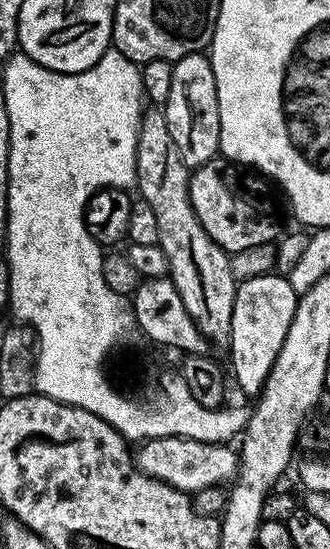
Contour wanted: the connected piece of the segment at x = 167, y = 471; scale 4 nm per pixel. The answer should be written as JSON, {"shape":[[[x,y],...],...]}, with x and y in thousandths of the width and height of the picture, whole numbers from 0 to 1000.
{"shape":[[[488,792],[482,800],[442,801],[424,812],[433,816],[406,823],[403,834],[427,862],[539,894],[594,898],[636,887],[697,882],[721,860],[721,827],[664,807],[673,805],[618,803],[603,796]]]}

